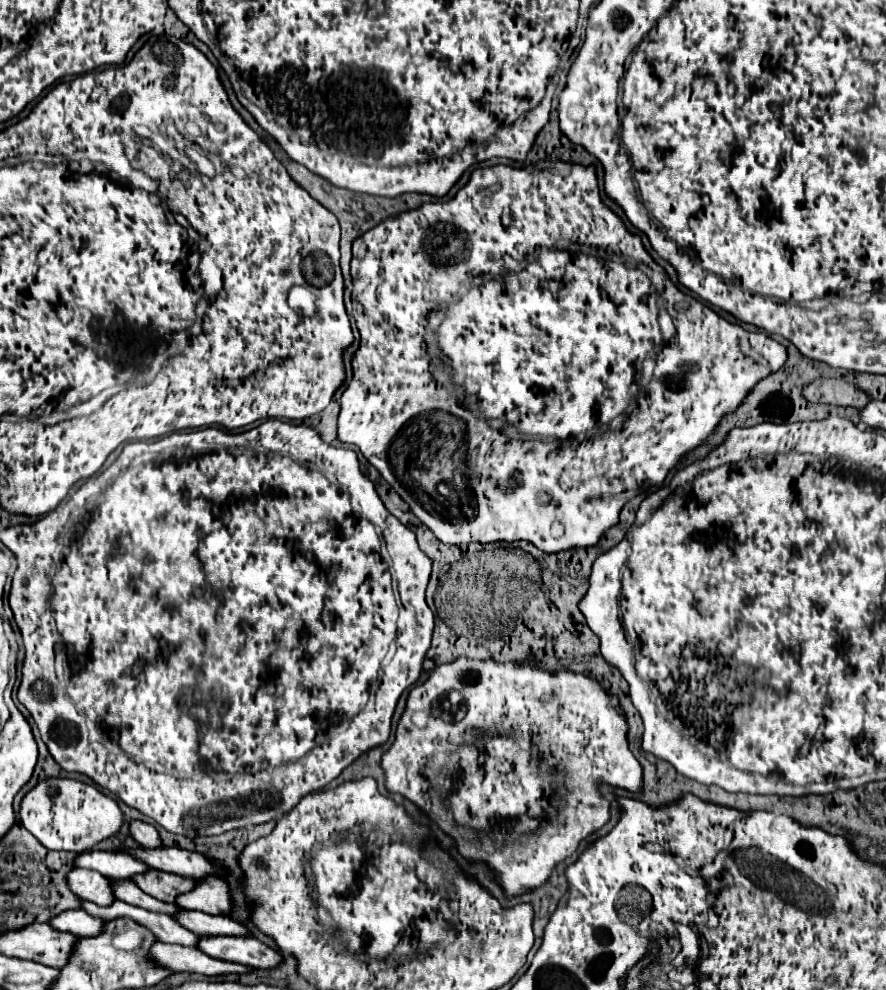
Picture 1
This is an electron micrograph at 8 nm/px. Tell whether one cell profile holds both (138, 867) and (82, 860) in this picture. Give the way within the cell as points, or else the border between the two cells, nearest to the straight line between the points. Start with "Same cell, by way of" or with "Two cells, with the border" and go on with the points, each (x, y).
Same cell, by way of (110, 866)

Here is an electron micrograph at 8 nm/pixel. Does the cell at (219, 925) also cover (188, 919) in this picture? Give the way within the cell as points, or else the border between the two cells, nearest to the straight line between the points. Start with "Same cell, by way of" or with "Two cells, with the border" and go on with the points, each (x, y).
Same cell, by way of (202, 926)

